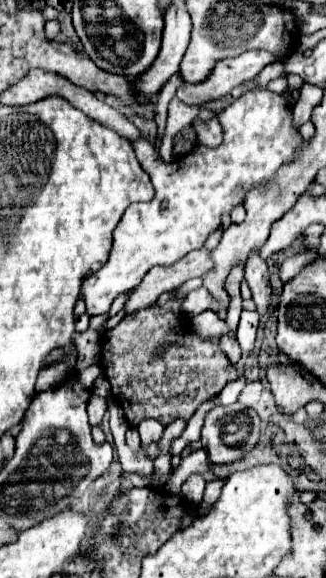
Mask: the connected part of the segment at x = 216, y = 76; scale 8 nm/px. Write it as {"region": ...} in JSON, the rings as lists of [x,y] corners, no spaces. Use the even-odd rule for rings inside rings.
{"region":[[[248,51],[234,59],[222,59],[214,65],[212,73],[200,83],[182,83],[176,97],[188,105],[200,105],[210,99],[224,97],[242,81],[256,77],[266,65],[274,63],[278,57],[266,51]]]}

